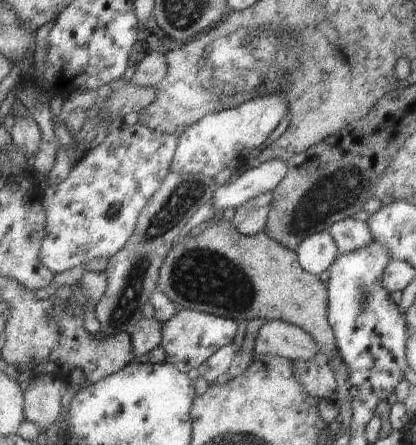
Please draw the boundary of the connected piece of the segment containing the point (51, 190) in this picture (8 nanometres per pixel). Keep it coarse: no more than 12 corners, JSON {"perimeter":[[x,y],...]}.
{"perimeter":[[114,129],[43,188],[41,261],[111,259],[179,138]]}

